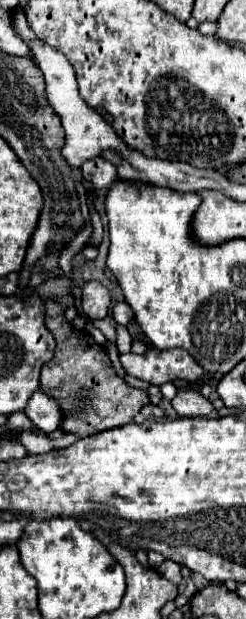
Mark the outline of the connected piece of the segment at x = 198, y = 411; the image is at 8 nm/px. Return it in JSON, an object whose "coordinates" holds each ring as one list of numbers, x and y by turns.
{"coordinates":[[192,388,178,390,178,394,172,400,172,406,178,412,178,416,208,416,214,410,212,402]]}

